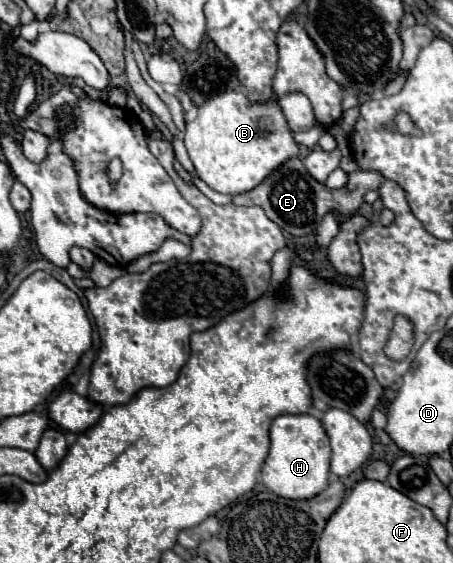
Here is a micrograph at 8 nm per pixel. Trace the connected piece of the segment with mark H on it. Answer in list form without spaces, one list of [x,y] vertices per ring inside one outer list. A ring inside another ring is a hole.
[[[310,414],[278,416],[270,426],[270,452],[262,466],[262,484],[288,500],[308,500],[328,486],[330,446],[320,420]]]

